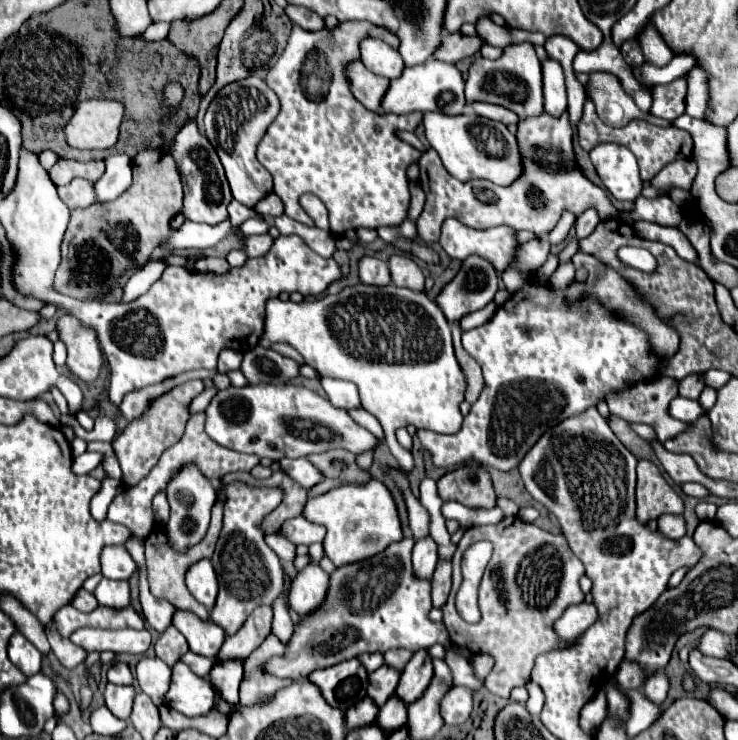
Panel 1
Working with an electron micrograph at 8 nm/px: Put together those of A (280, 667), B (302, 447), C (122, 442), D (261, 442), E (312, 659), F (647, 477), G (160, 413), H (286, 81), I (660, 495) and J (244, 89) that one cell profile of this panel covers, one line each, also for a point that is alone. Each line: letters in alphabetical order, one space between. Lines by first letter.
A E
B D
C G
F I
H
J

